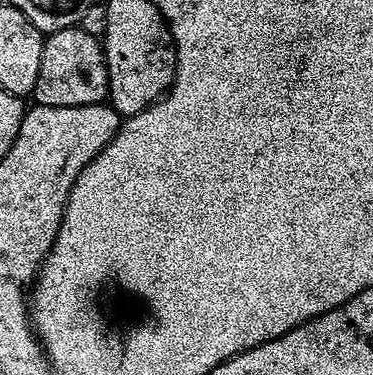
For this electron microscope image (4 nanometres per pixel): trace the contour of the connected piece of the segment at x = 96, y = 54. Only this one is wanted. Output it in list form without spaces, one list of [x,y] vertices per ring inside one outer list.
[[[81,25],[51,31],[45,36],[40,53],[40,73],[32,92],[34,103],[40,105],[92,105],[107,102],[108,65],[103,44],[84,33]]]

